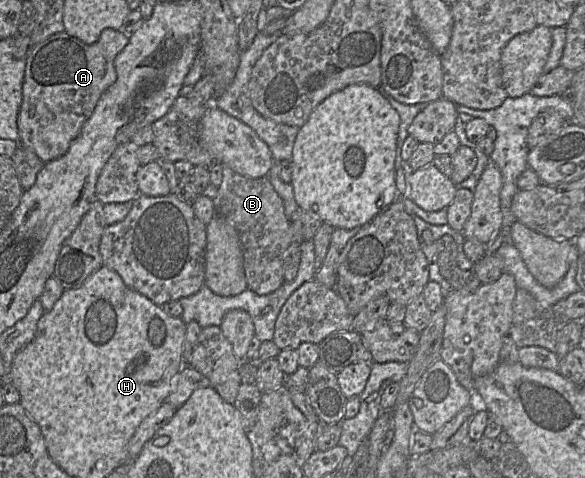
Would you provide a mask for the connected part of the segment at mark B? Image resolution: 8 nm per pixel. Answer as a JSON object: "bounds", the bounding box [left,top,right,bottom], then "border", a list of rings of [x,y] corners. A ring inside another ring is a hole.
{"bounds":[213,165,291,295],"border":[[[222,165],[222,171],[222,182],[213,199],[215,214],[228,220],[239,234],[247,289],[258,295],[270,294],[284,283],[284,253],[291,243],[291,224],[285,215],[283,201],[268,177],[245,177],[226,165]]]}

